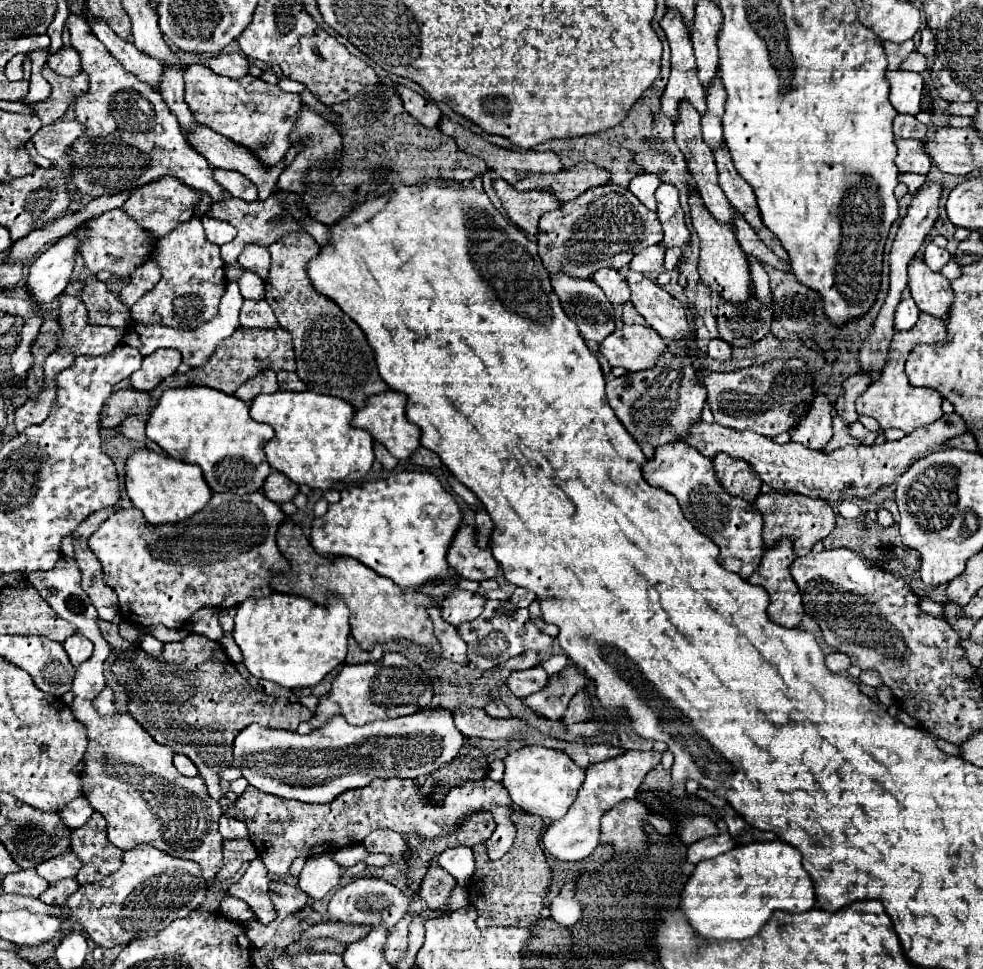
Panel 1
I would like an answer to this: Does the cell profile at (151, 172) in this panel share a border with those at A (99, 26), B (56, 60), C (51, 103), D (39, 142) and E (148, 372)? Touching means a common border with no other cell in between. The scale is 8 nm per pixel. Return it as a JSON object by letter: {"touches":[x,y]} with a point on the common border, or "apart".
{"A":{"touches":[118,60]},"B":{"touches":[78,55]},"C":{"touches":[87,87]},"D":{"touches":[82,132]},"E":"apart"}

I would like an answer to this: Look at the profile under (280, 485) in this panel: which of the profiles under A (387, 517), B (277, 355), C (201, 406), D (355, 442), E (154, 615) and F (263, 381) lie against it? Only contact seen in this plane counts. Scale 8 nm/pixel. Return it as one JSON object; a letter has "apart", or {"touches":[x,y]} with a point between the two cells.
{"A":"apart","B":"apart","C":{"touches":[264,479]},"D":{"touches":[286,476]},"E":{"touches":[268,498]},"F":"apart"}

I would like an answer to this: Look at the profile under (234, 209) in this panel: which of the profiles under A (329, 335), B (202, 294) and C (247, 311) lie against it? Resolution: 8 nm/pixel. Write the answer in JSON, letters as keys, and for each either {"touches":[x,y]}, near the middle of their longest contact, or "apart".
{"A":{"touches":[285,233]},"B":{"touches":[221,257]},"C":"apart"}

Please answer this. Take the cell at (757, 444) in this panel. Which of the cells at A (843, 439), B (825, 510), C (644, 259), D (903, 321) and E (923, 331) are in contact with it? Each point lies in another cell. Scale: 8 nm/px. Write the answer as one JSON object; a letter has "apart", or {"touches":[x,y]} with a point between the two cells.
{"A":{"touches":[841,447]},"B":{"touches":[804,495]},"C":"apart","D":"apart","E":{"touches":[925,425]}}

